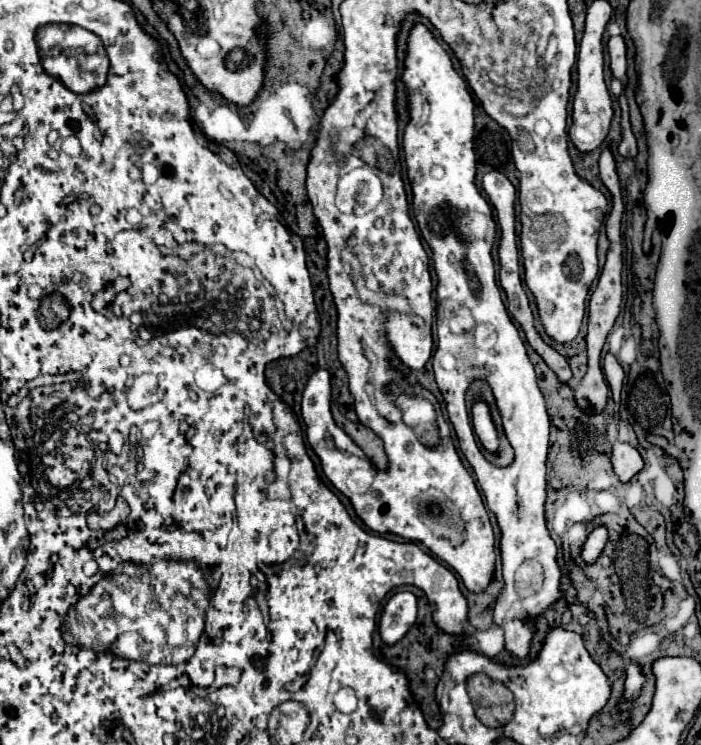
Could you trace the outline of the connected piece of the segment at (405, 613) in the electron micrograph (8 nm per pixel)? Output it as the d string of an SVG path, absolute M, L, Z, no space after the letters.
M399 592L389 598L381 612L381 622L379 622L379 632L383 642L395 644L399 642L409 626L417 618L417 600L411 592Z

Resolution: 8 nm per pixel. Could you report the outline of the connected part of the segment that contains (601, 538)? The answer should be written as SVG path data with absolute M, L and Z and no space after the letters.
M595 526L595 528L589 532L587 540L583 542L583 548L581 548L581 558L583 558L583 562L585 562L585 564L595 564L597 558L599 558L599 554L603 552L607 540L609 540L607 528L605 528L605 526Z

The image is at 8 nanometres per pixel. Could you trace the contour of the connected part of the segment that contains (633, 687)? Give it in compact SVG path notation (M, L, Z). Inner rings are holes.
M631 664L629 670L627 670L627 680L625 680L625 692L623 692L623 696L625 698L633 698L641 690L643 682L645 682L645 678L641 674L639 664Z

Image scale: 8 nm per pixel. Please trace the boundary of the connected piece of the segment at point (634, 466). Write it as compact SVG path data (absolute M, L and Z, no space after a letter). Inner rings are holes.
M615 442L613 450L611 450L611 464L613 464L613 470L619 476L619 480L629 482L643 468L643 458L631 444Z

